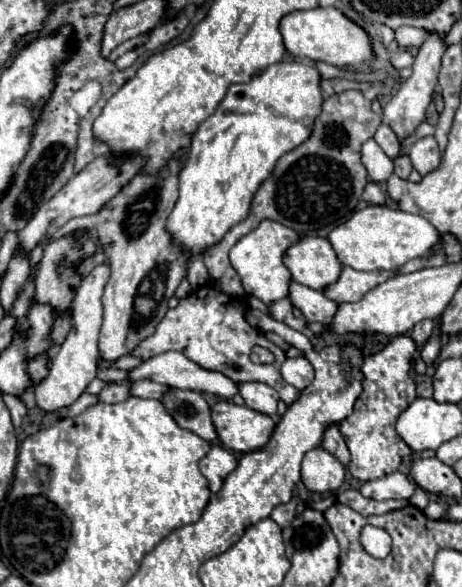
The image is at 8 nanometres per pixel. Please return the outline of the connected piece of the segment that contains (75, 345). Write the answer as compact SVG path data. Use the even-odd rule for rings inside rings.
M98 265L82 283L74 297L74 317L72 317L72 329L62 343L58 355L54 357L54 365L44 381L36 387L36 405L46 413L56 413L56 409L72 405L88 387L88 383L96 377L98 371L98 349L96 349L96 337L100 333L100 297L104 291L104 285L108 283L108 265Z

